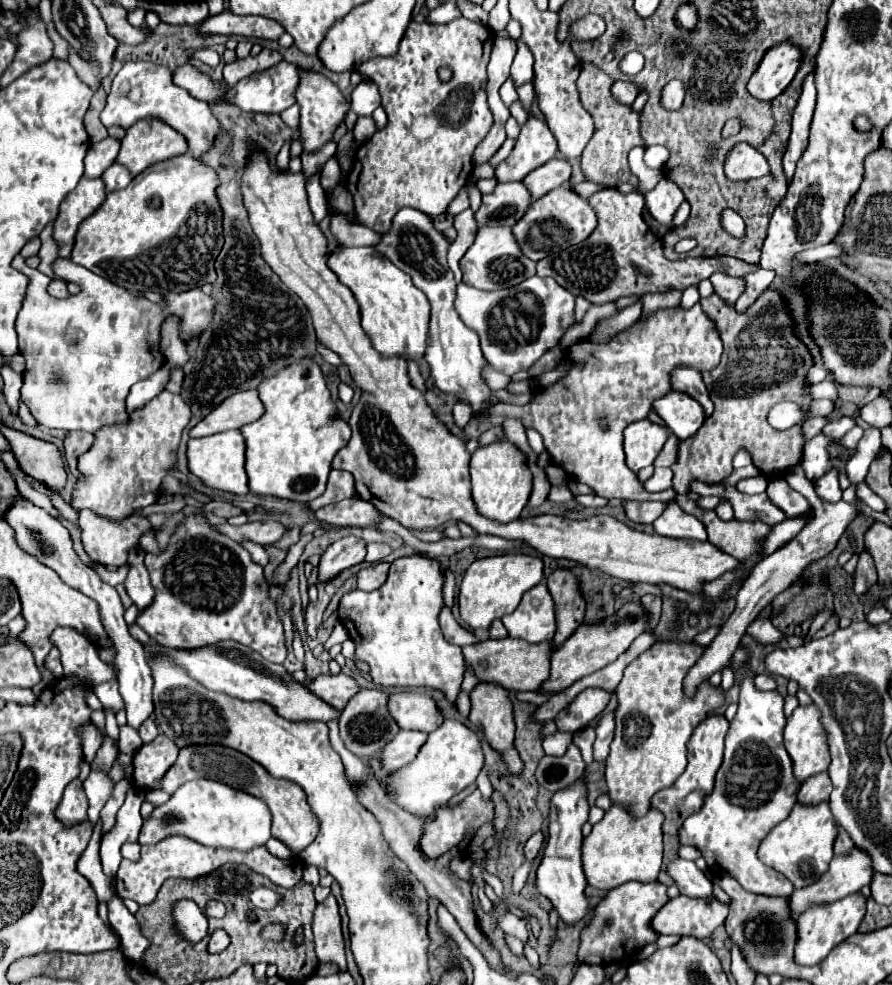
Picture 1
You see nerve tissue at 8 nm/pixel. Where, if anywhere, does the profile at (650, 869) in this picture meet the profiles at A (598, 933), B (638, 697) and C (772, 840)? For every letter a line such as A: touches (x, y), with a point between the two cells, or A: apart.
A: touches (632, 880)
B: touches (627, 813)
C: apart

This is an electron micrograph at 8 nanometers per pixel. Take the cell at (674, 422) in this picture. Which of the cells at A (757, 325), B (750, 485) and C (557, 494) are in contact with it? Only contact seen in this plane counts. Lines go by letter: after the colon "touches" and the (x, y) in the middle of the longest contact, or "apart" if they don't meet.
A: touches (695, 433)
B: apart
C: apart

